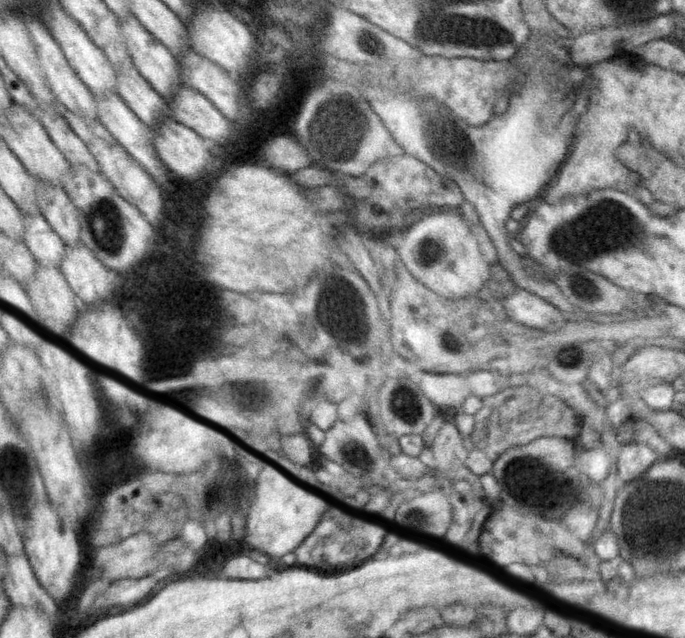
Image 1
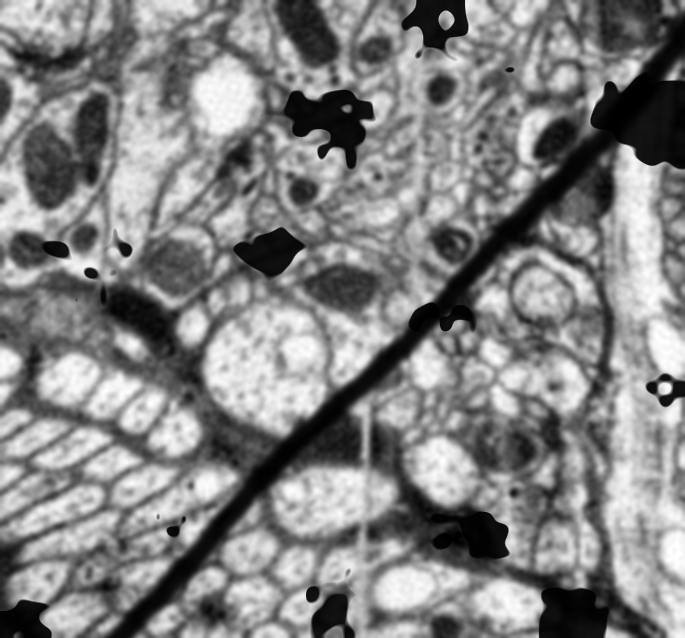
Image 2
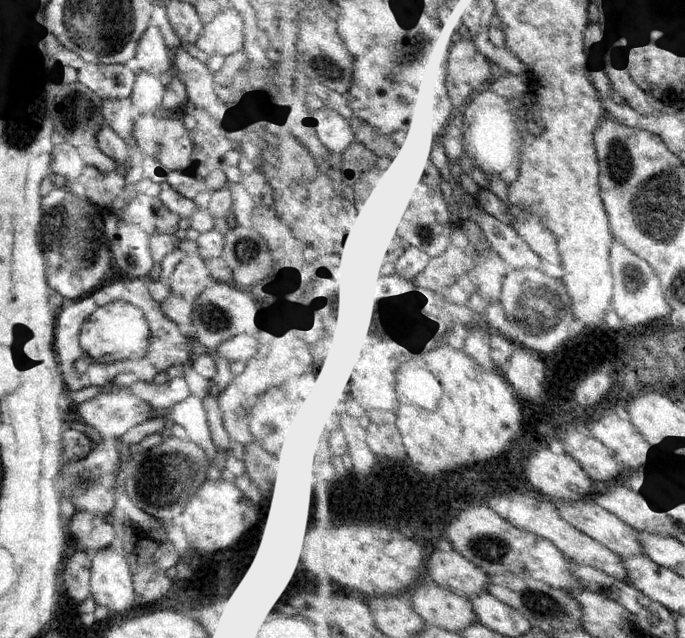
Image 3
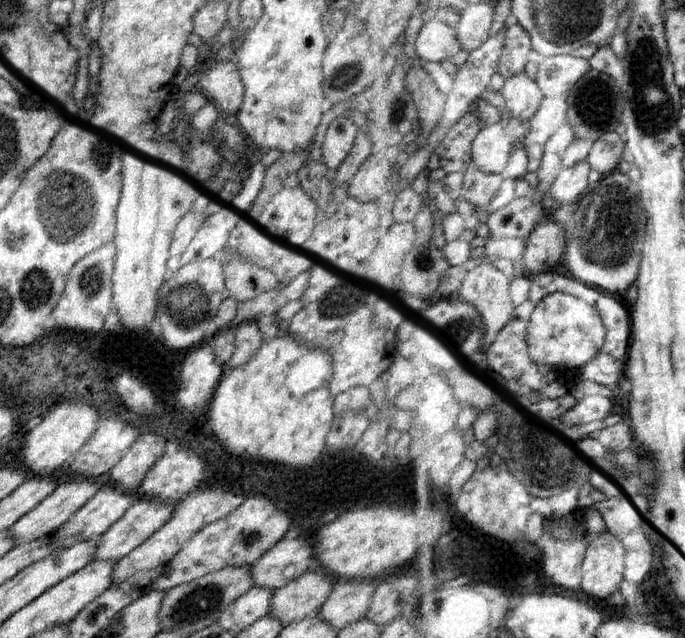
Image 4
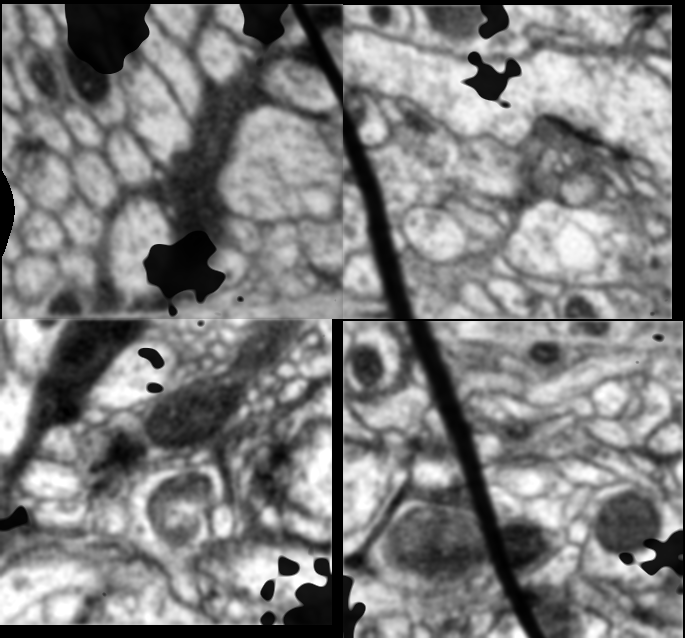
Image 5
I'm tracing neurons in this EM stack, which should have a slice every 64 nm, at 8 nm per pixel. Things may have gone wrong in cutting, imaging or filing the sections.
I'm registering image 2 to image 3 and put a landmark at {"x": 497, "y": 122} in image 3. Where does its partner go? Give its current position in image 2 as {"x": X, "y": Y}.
{"x": 221, "y": 86}

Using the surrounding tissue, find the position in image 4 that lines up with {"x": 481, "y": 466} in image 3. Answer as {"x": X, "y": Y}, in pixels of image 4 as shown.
{"x": 253, "y": 456}

